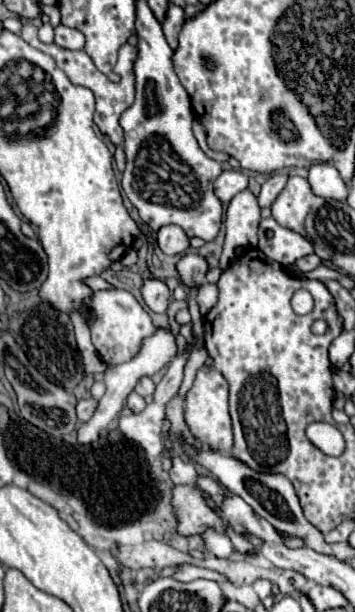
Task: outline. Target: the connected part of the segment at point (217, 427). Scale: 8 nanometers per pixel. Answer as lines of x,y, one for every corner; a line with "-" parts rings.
204,366
196,372
196,380
186,394
184,420
202,450
228,452
232,448
232,422
228,414
228,382
218,370

